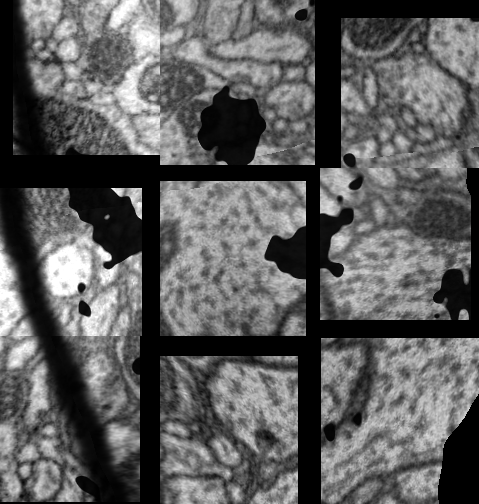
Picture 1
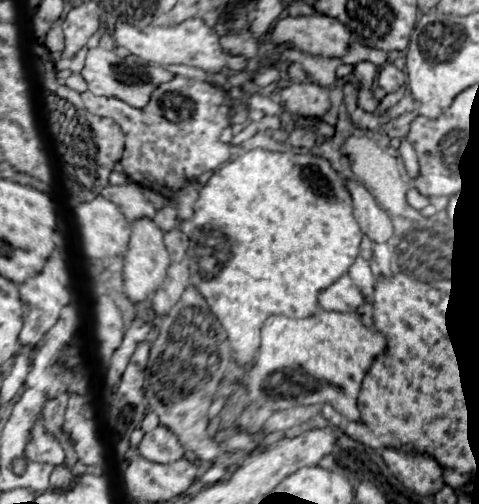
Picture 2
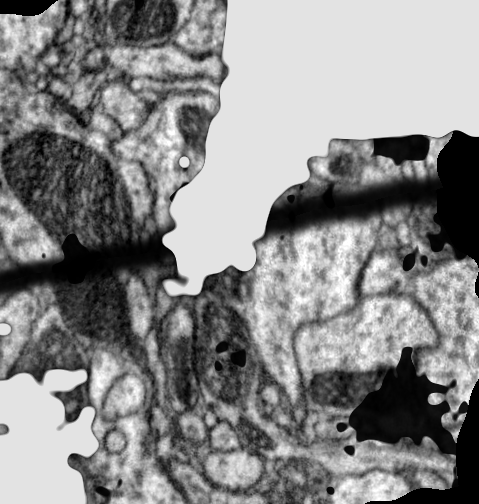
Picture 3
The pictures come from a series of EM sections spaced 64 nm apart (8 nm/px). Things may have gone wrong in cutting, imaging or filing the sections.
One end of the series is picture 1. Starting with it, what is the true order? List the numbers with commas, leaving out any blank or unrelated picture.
1, 2, 3

